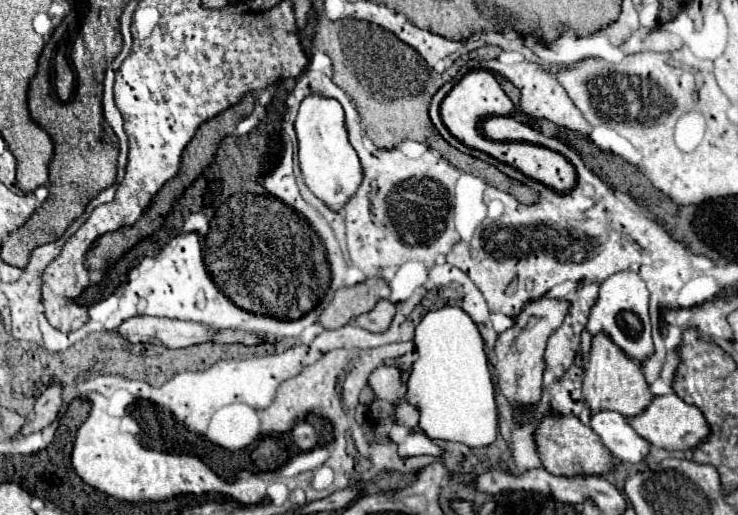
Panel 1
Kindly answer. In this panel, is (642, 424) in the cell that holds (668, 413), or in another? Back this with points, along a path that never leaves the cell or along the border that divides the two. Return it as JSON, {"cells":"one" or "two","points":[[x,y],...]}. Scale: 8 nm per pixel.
{"cells":"one","points":[[655,415]]}

